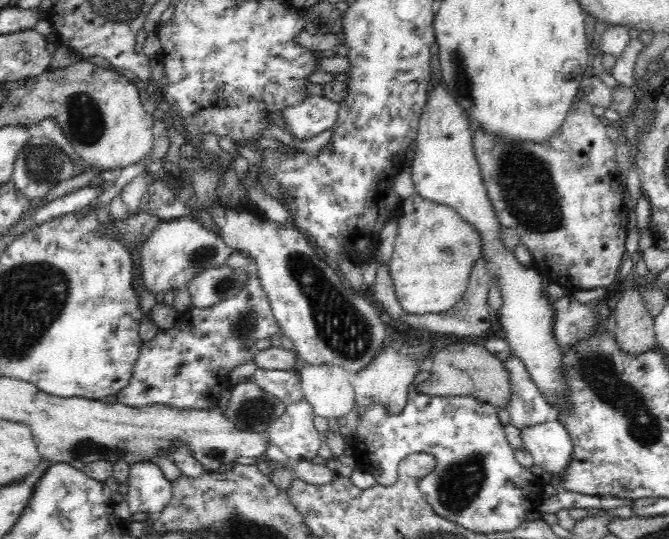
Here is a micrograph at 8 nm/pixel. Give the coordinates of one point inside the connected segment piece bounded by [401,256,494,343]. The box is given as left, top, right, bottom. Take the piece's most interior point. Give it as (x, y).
(469, 318)

